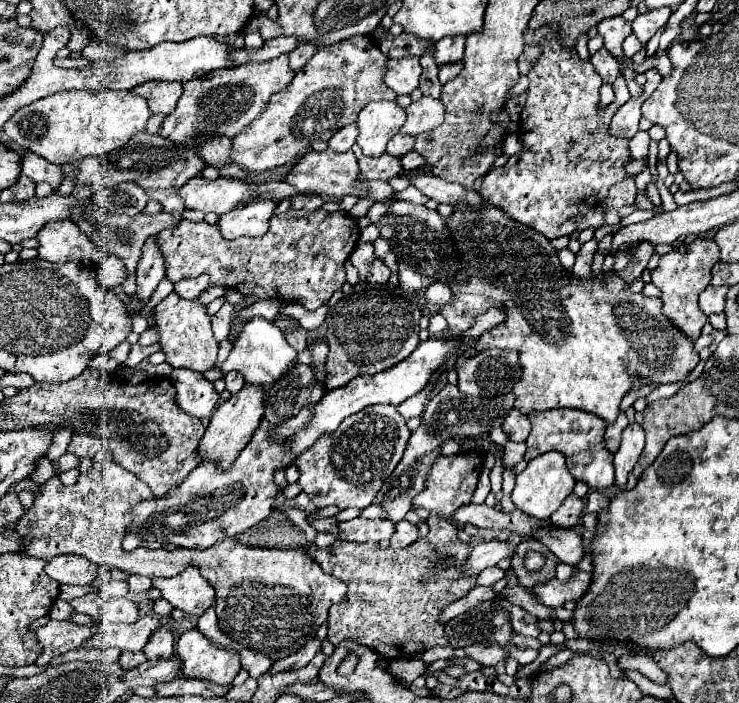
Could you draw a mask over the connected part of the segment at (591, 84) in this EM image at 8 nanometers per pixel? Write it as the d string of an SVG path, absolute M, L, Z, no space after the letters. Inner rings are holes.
M555 22L547 24L553 30L551 38L543 38L539 42L541 54L533 60L531 70L527 72L529 78L529 94L525 108L521 112L519 120L519 138L525 148L521 154L515 154L509 158L509 162L497 170L491 170L479 188L479 194L491 202L497 208L503 208L513 220L535 228L539 234L545 234L549 240L559 238L559 236L571 236L575 230L575 214L585 214L593 206L597 206L609 192L609 188L625 178L631 178L625 172L625 162L631 158L629 156L629 140L625 138L615 138L609 134L609 122L617 108L621 108L631 96L629 88L623 77L623 62L630 64L636 73L645 73L649 68L655 68L661 76L669 74L671 70L671 60L667 56L667 50L663 50L657 56L649 56L642 64L637 65L629 58L617 58L620 64L619 76L615 80L615 102L609 104L605 110L597 110L599 102L599 88L601 88L601 76L593 70L593 64L589 60L581 60L573 48L561 46L559 38L559 26Z

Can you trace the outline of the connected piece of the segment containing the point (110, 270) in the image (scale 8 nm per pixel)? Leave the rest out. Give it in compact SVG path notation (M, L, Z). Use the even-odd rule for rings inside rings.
M109 256L99 268L97 268L97 280L101 286L119 286L125 280L125 266L117 256Z

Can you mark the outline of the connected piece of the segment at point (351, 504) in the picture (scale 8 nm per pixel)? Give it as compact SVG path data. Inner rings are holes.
M369 406L345 418L335 432L323 434L313 448L297 458L295 464L301 472L299 484L319 508L335 504L339 508L363 510L373 504L379 488L403 458L409 436L405 418L395 408Z

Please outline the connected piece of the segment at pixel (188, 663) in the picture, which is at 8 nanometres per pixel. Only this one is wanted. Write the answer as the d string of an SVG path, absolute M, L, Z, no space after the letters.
M197 628L177 640L177 654L187 678L203 678L215 684L231 684L241 670L239 654L211 644Z

